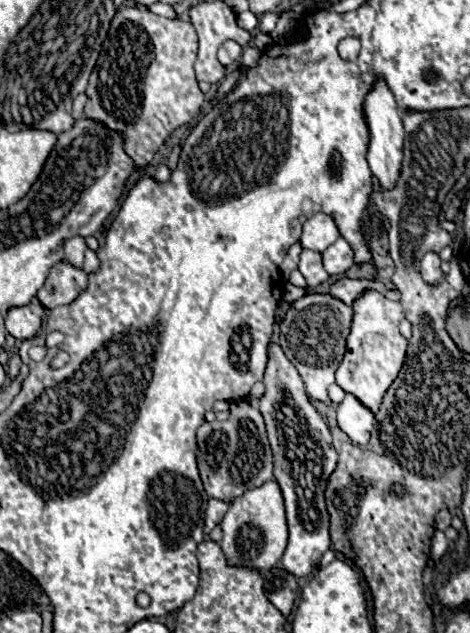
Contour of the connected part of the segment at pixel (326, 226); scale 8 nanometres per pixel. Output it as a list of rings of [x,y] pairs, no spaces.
[[[315,213],[303,225],[301,245],[303,245],[303,249],[311,249],[311,251],[321,251],[323,253],[339,235],[341,233],[339,233],[335,221],[329,215]]]

